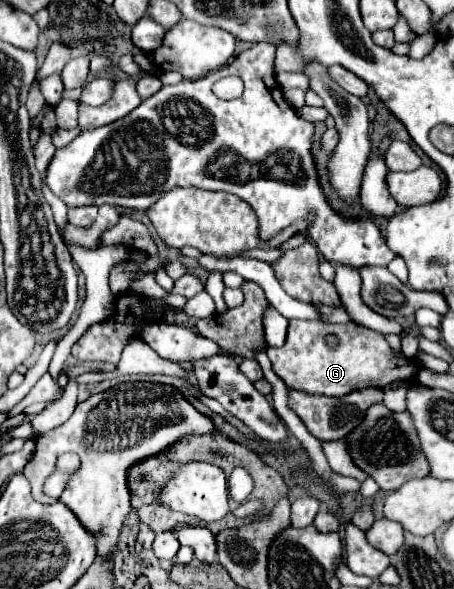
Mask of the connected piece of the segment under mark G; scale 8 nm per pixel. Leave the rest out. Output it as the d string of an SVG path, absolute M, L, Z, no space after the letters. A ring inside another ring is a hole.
M292 319L288 325L286 343L280 349L268 351L274 373L290 387L304 391L308 395L326 395L326 397L344 397L352 391L364 387L384 389L394 381L412 381L418 375L416 359L406 357L404 353L394 353L386 343L384 335L360 327L354 321L350 323L322 323L322 321L306 321ZM334 333L340 339L336 349L328 349L326 335Z

